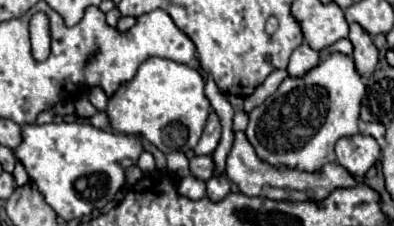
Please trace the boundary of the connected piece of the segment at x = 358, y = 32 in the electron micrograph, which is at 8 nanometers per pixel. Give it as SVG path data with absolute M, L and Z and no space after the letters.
M350 23L348 39L354 43L352 59L356 63L356 69L360 71L360 75L370 75L378 65L378 49L374 47L370 35L358 23Z

